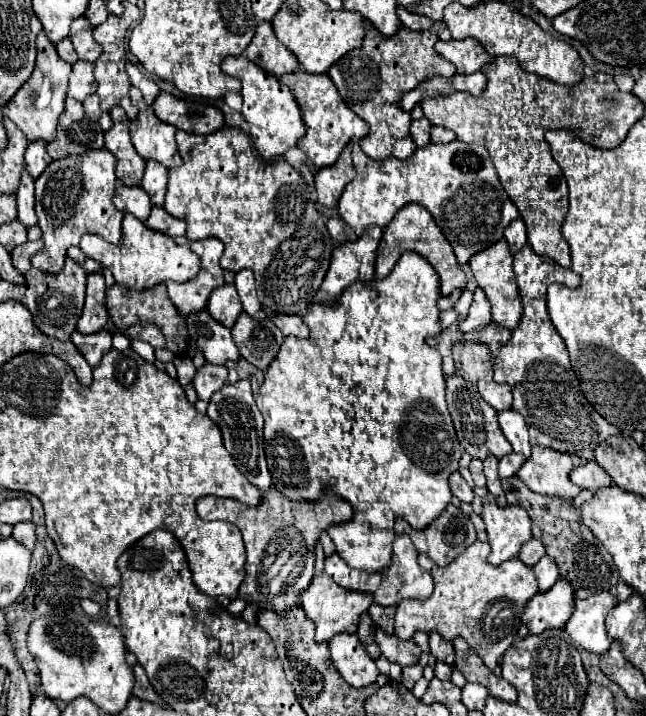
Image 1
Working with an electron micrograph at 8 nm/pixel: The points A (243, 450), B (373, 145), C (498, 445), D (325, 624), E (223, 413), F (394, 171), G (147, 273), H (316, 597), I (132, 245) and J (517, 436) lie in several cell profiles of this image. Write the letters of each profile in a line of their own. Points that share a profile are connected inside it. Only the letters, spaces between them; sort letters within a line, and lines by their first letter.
A E
B
C
D H
F
G I
J

